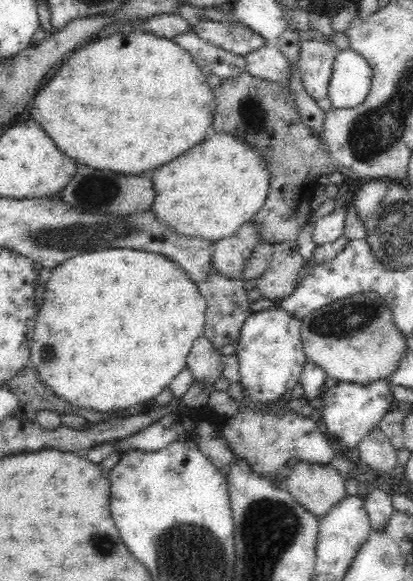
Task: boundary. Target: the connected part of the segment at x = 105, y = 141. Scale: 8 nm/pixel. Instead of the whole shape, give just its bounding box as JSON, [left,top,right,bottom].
[27,32,217,175]

